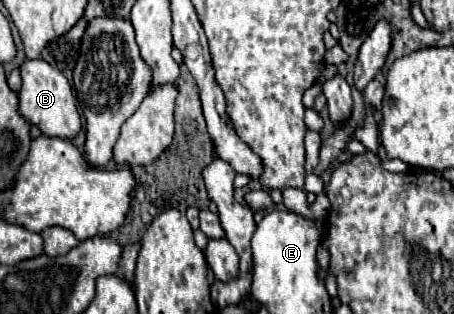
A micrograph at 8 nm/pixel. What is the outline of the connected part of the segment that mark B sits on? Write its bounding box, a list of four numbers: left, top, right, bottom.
[20,59,82,139]

